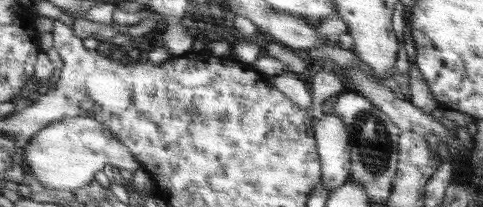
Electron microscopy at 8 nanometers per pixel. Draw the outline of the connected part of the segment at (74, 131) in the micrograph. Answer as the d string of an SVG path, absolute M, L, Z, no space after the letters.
M91 116L65 118L49 124L40 133L28 141L24 153L20 157L22 176L28 171L36 178L39 189L61 190L64 188L82 188L94 181L96 172L104 170L104 166L116 166L134 173L141 168L140 163L124 145L120 145L111 128L103 126L99 120Z

